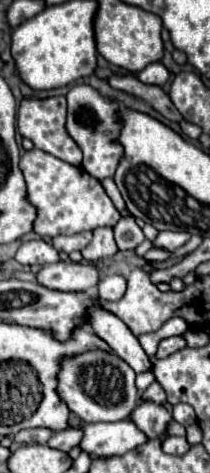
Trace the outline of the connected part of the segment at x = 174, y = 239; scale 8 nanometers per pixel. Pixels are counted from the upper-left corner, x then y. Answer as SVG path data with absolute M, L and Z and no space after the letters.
M160 232L158 238L154 240L154 246L166 248L166 250L176 250L178 246L186 244L190 240L188 232Z

